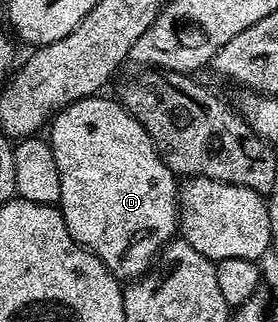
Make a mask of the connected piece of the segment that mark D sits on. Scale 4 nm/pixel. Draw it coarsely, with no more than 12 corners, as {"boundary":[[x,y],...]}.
{"boundary":[[117,100],[48,140],[78,245],[119,279],[179,228],[180,185]]}

